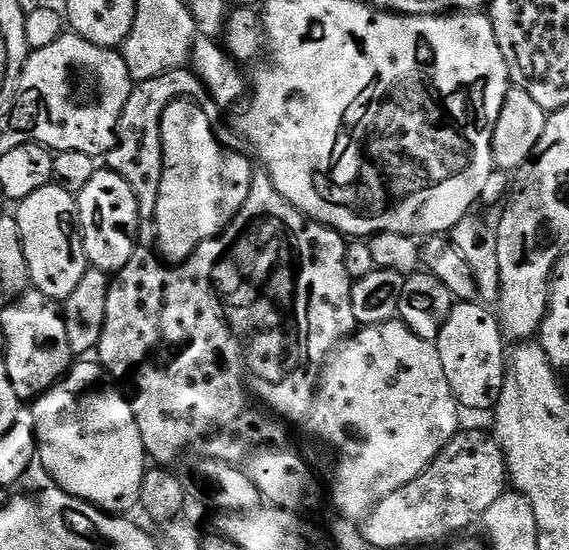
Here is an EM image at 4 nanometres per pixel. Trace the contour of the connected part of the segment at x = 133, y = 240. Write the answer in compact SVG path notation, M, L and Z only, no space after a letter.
M99 170L87 186L77 193L77 219L81 225L81 237L85 239L85 253L90 265L106 274L116 274L131 262L131 258L139 251L139 233L141 231L141 207L137 201L135 190L119 174L108 170Z

